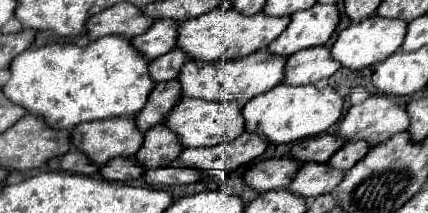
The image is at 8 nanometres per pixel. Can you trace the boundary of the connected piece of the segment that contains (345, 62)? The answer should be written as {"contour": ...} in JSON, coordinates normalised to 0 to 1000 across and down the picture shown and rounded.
{"contour":[[[864,75],[846,103],[832,103],[794,150],[785,207],[776,216],[776,263],[799,310],[822,319],[822,329],[883,300],[902,282],[907,263],[916,263],[939,216],[939,188],[949,169],[949,113],[953,113],[949,94],[911,94],[911,85],[888,85],[888,75]]]}

